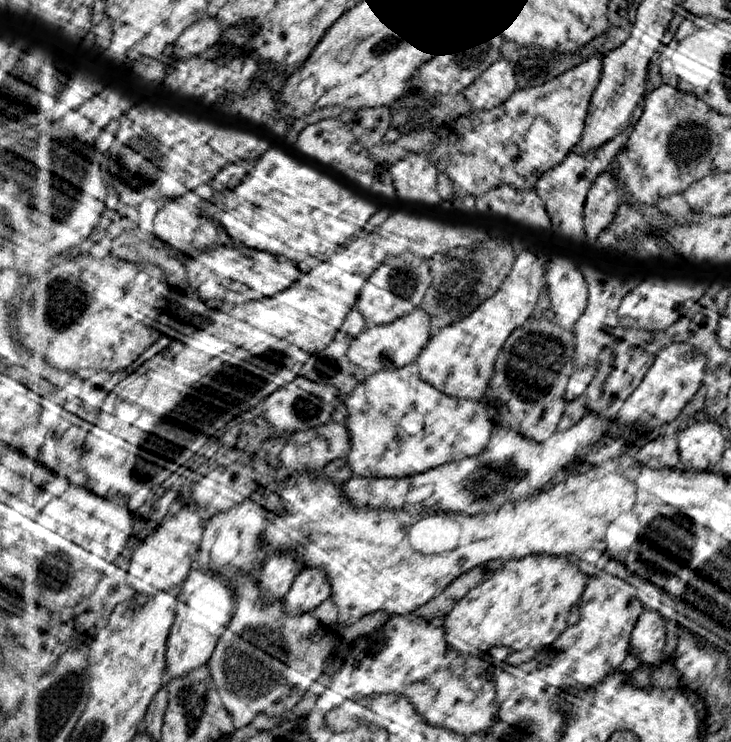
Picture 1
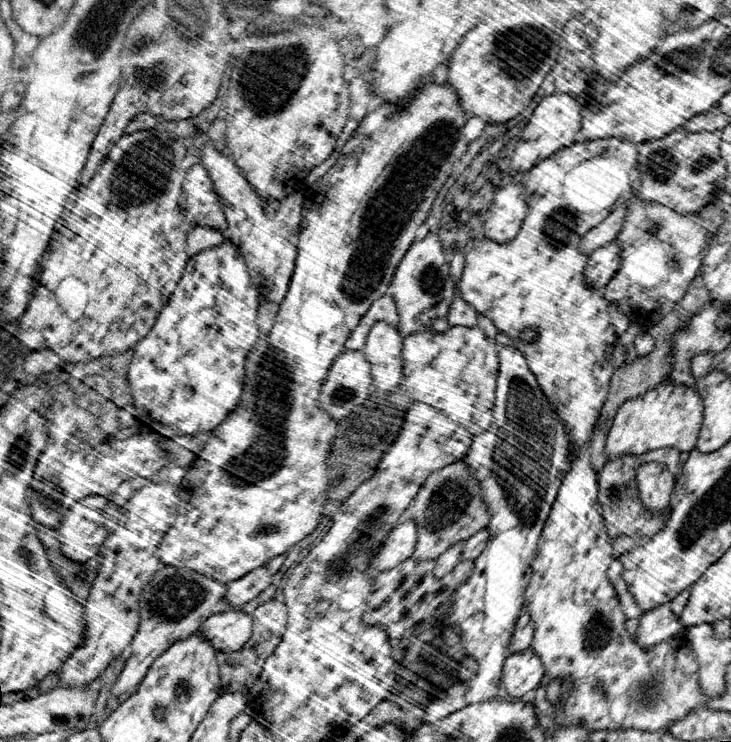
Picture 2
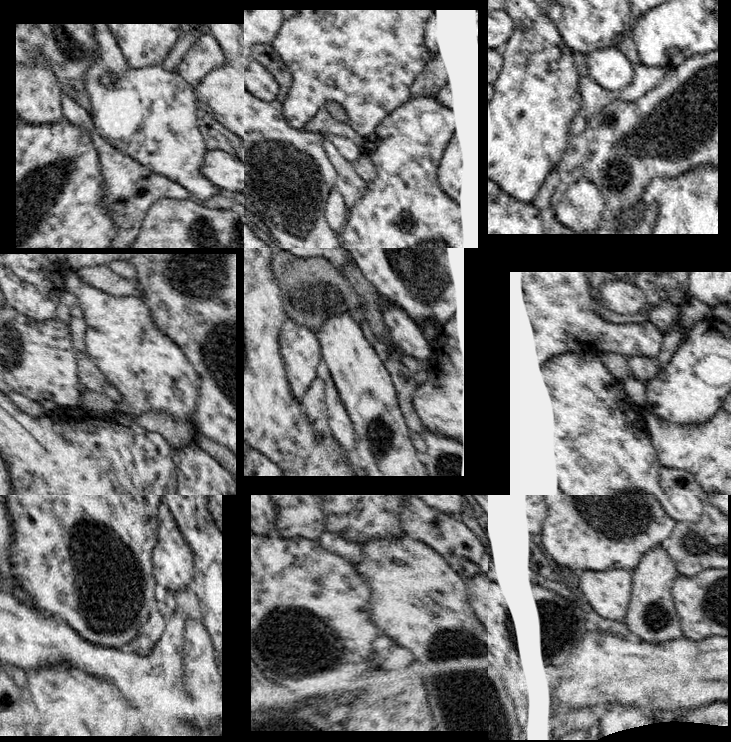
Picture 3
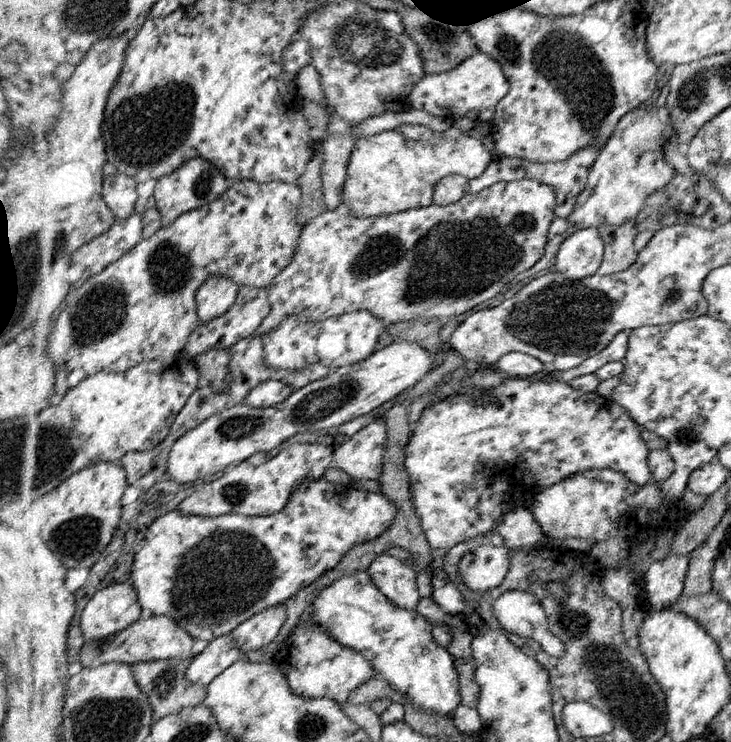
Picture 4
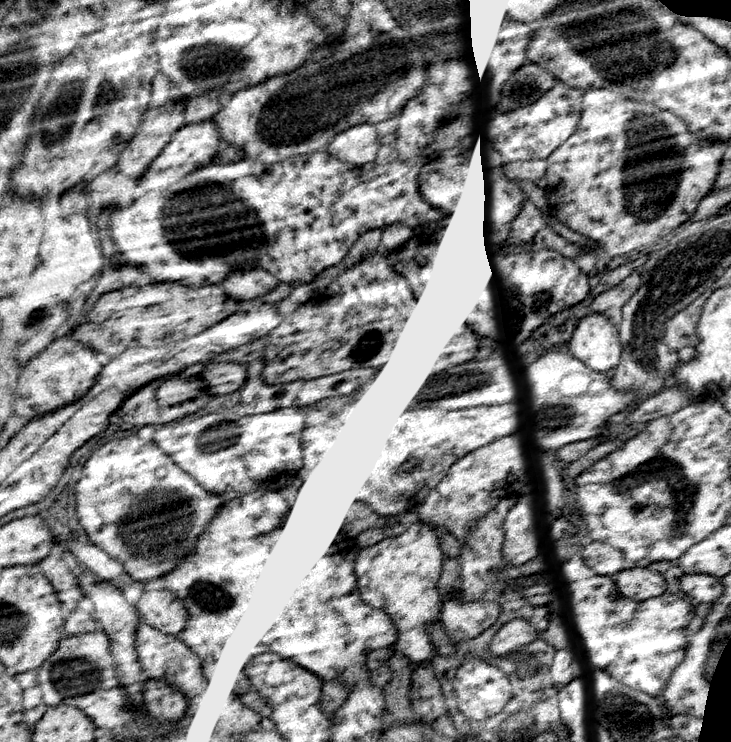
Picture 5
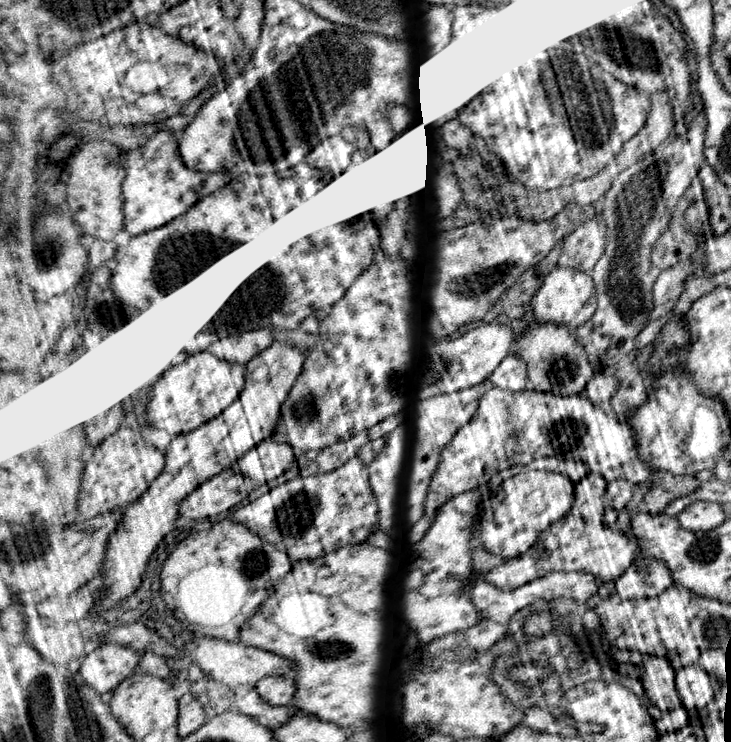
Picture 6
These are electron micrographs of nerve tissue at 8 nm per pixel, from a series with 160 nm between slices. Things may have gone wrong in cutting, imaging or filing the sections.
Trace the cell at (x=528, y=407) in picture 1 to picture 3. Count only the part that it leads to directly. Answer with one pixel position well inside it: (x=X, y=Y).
(x=352, y=186)

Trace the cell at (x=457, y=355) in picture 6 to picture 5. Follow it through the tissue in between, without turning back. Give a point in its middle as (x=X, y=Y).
(x=472, y=385)

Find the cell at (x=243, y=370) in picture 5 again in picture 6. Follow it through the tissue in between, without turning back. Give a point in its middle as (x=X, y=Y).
(x=273, y=460)

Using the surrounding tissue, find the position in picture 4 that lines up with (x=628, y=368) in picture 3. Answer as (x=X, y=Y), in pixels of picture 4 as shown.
(x=402, y=571)

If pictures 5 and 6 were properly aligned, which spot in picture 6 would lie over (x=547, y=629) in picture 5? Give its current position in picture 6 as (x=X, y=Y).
(x=576, y=598)

